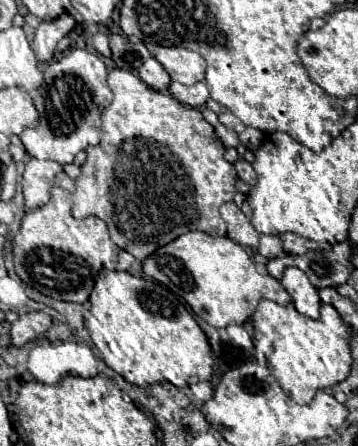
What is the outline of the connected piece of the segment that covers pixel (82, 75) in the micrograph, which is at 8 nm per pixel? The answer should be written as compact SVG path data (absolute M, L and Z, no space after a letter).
M70 49L62 59L52 61L44 71L44 85L32 91L32 101L40 113L40 123L36 129L28 129L20 135L26 151L36 159L52 159L60 165L72 163L80 151L96 147L100 143L100 113L112 101L112 91L106 83L104 61L88 49Z

